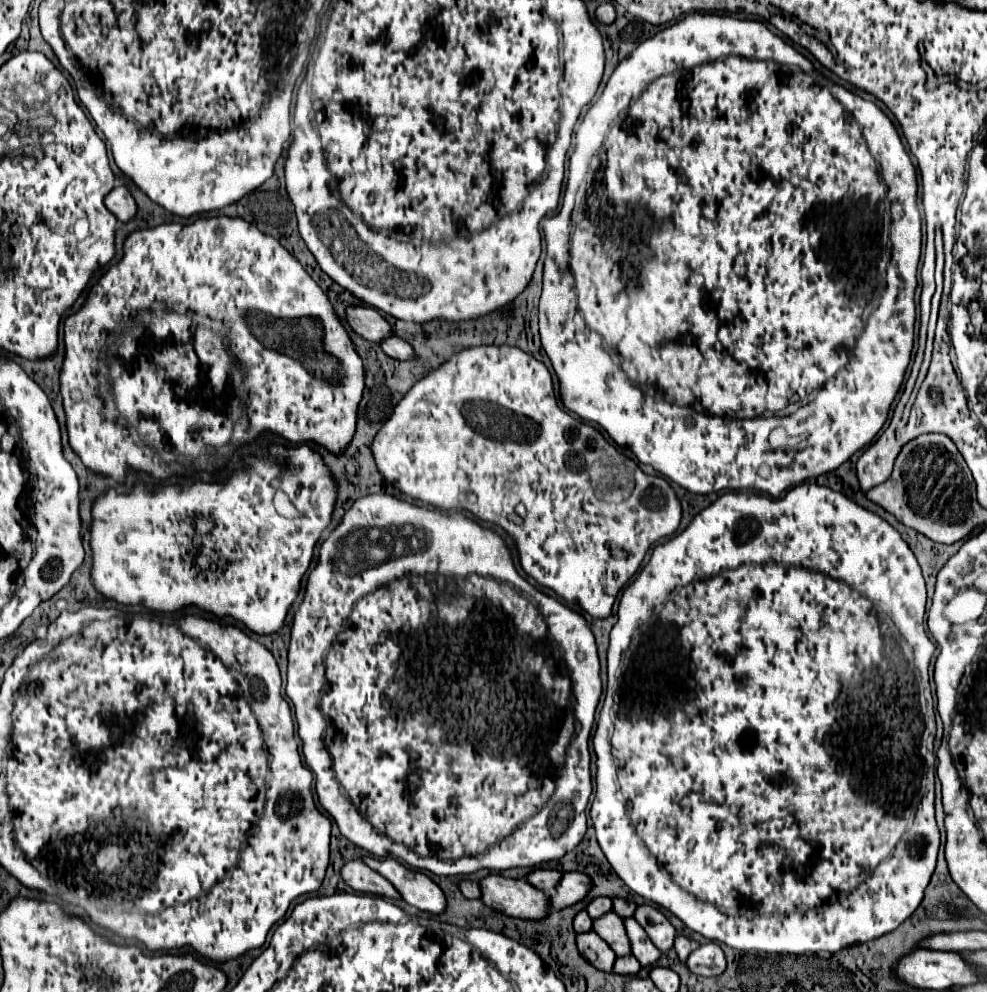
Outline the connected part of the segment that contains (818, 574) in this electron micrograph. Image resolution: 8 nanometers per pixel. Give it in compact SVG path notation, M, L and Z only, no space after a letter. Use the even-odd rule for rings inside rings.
M815 482L796 485L780 499L750 493L724 493L710 507L700 511L682 533L656 545L648 565L626 587L620 599L618 623L638 623L638 627L620 657L616 689L602 707L598 731L594 735L598 779L590 815L598 843L616 875L634 893L672 911L692 931L740 951L794 955L840 951L854 943L878 939L908 919L924 897L938 855L938 827L934 819L936 721L929 683L929 665L936 645L927 632L926 603L927 590L920 565L900 533L876 513ZM656 609L662 611L658 615L662 615L666 631L660 629L660 633L654 631L654 635L650 635L642 625ZM666 643L670 651L668 657L646 657L646 661L642 661L642 655L664 655Z

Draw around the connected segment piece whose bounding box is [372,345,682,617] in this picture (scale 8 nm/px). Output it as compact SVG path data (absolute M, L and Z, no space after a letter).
M482 345L482 347L464 349L458 355L454 355L450 361L446 361L442 367L438 367L436 371L432 371L424 379L420 379L404 395L404 399L396 405L392 417L378 431L378 435L372 443L372 451L374 451L376 465L380 469L380 473L384 475L384 479L394 483L394 487L398 487L408 497L422 501L426 505L434 505L444 511L464 509L482 521L494 521L496 525L500 525L506 533L510 533L514 537L518 553L520 553L520 565L530 577L534 577L540 585L552 589L562 599L576 601L582 609L586 609L594 617L608 617L612 613L612 605L616 601L618 591L638 571L650 545L654 545L656 541L660 541L666 535L672 535L678 529L680 519L682 519L680 501L678 501L674 489L662 477L646 475L638 467L636 467L636 471L632 471L634 461L630 457L626 457L622 451L618 451L614 445L610 445L598 429L580 423L580 419L572 417L562 407L558 407L558 403L554 399L554 391L552 391L550 371L540 361L536 361L534 357L524 353L522 349L508 347L508 345L502 345L502 347Z

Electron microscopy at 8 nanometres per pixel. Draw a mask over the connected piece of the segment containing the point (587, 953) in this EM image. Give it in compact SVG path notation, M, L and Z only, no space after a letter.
M594 931L580 933L576 937L576 941L578 941L578 949L586 961L590 961L600 971L612 971L616 953L608 947L608 943L604 939L600 939L598 933L594 933Z

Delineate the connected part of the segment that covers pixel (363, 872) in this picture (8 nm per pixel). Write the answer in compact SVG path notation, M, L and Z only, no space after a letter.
M362 859L348 861L342 867L342 877L356 891L372 893L372 895L380 895L380 897L388 897L388 899L400 899L400 893L396 891L396 887L386 877L382 877L380 873L370 869Z

